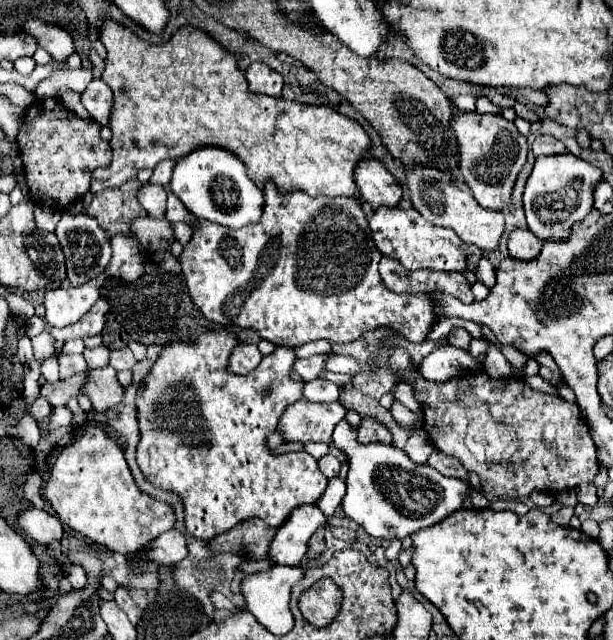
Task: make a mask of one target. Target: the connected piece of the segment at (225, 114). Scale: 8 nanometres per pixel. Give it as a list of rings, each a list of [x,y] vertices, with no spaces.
[[[110,21],[102,27],[100,39],[108,51],[102,81],[114,91],[114,111],[110,117],[110,147],[114,151],[114,159],[108,169],[94,171],[90,183],[92,195],[124,185],[134,179],[140,169],[154,169],[162,159],[176,161],[196,147],[224,147],[226,151],[238,155],[238,159],[246,165],[248,177],[260,189],[272,181],[280,193],[304,191],[314,197],[358,197],[354,169],[372,145],[358,121],[344,117],[326,105],[284,101],[252,93],[246,85],[244,73],[236,65],[236,59],[214,39],[194,27],[180,29],[168,43],[148,45],[128,27]]]

